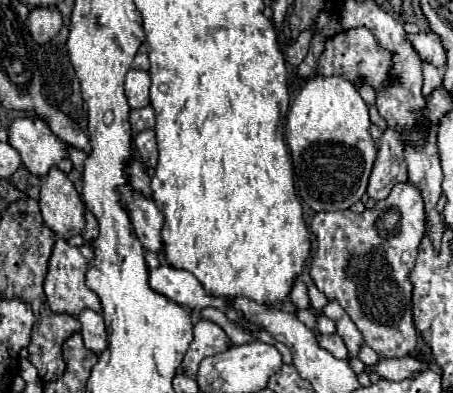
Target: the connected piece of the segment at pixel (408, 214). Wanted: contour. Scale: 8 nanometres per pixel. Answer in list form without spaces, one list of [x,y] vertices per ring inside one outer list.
[[[399,182],[385,200],[379,200],[371,210],[365,210],[363,214],[355,214],[351,210],[317,212],[311,220],[311,232],[317,238],[317,250],[313,254],[309,272],[317,288],[329,300],[337,300],[343,306],[343,310],[351,316],[351,320],[363,334],[365,344],[369,344],[379,354],[379,358],[407,356],[419,340],[419,334],[411,320],[413,286],[409,282],[411,268],[415,266],[419,240],[425,232],[425,210],[419,188],[411,182]]]

